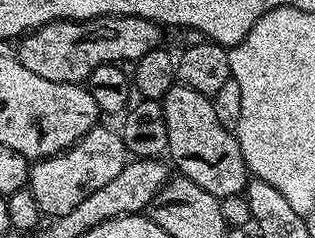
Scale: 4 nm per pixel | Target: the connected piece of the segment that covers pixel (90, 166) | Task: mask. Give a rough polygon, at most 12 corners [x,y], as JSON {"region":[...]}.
{"region":[[97,125],[37,159],[41,216],[70,213],[130,162],[119,130]]}

